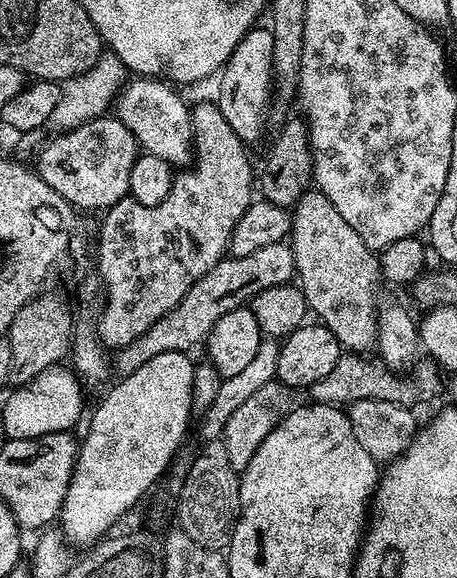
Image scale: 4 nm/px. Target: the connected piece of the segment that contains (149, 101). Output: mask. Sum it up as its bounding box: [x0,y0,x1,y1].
[115,76,193,168]

